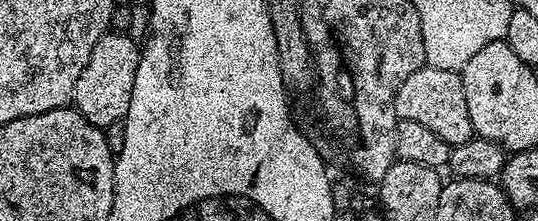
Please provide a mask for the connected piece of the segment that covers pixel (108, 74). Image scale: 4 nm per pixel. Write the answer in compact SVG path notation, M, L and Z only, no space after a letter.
M116 29L106 33L95 49L91 49L91 57L87 57L87 65L83 65L79 81L75 81L72 106L84 119L91 121L91 125L102 129L124 119L131 105L131 89L135 89L135 69L139 69L141 47L129 35Z

